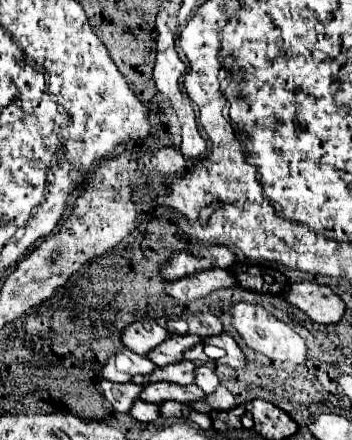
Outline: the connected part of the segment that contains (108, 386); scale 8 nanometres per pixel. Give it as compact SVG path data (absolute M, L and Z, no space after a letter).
M101 381L103 387L103 395L105 399L121 413L129 413L129 409L133 407L133 401L139 397L141 393L141 385L135 383L111 383L111 381Z

